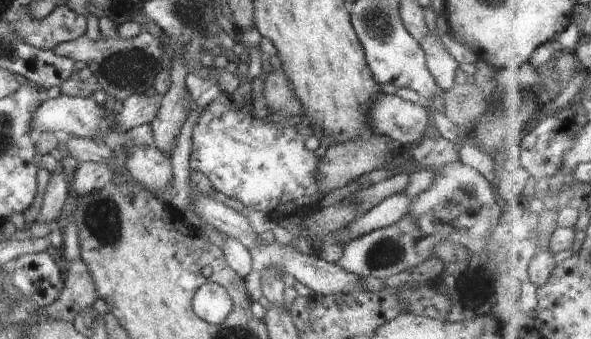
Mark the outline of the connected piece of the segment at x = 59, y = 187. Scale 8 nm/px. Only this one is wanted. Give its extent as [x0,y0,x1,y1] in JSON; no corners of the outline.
[37,166,70,223]

